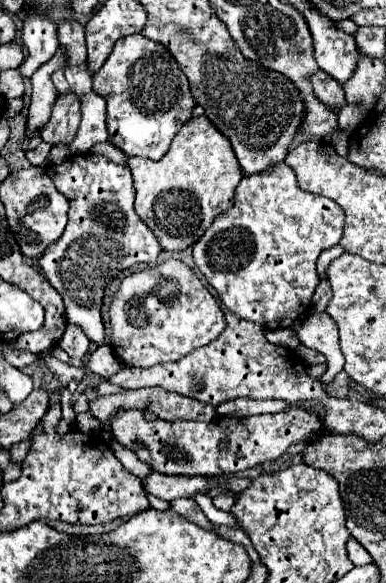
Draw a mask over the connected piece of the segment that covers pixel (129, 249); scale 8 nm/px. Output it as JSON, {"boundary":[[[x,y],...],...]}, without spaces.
{"boundary":[[[85,153],[69,155],[61,165],[51,163],[45,167],[45,173],[53,179],[57,191],[67,197],[69,221],[59,241],[53,241],[39,257],[39,267],[61,293],[67,321],[81,327],[95,345],[103,345],[105,327],[101,305],[105,287],[131,265],[157,263],[161,245],[133,209],[135,189],[131,173],[123,165],[95,153]]]}

